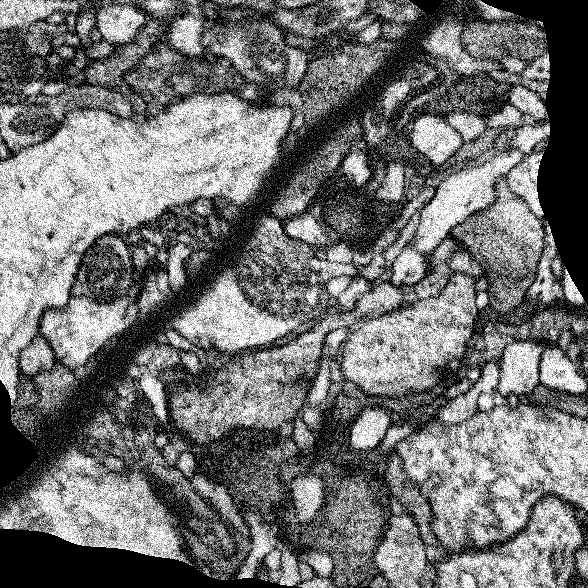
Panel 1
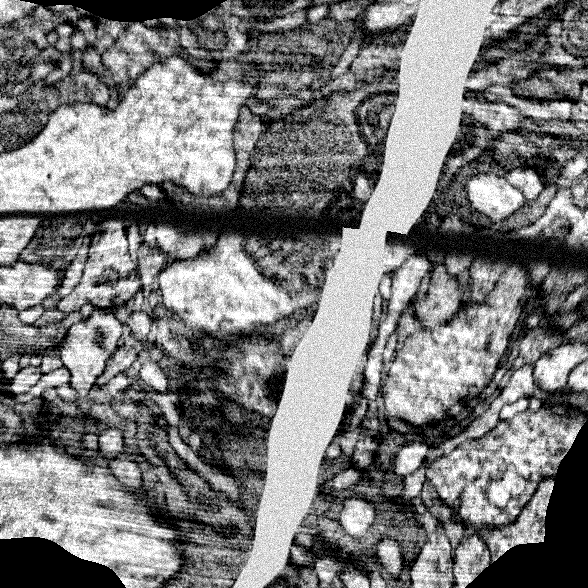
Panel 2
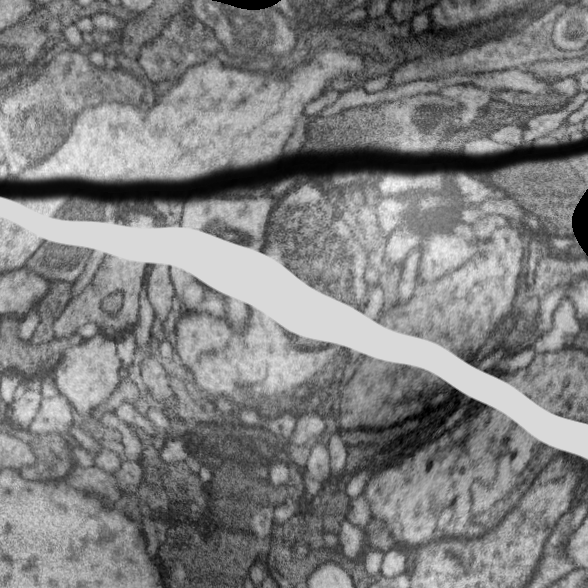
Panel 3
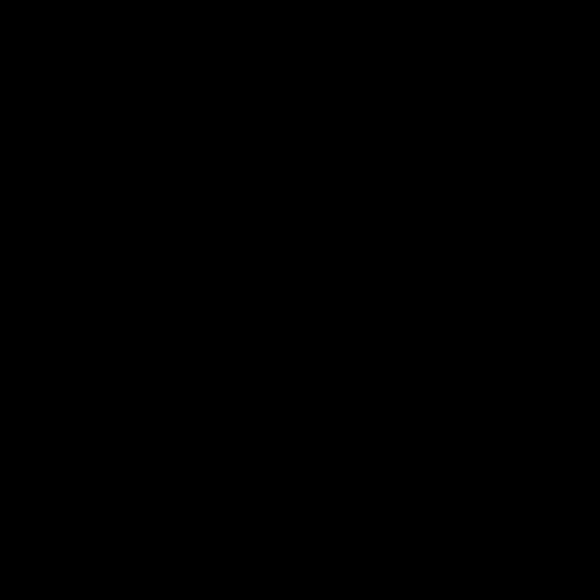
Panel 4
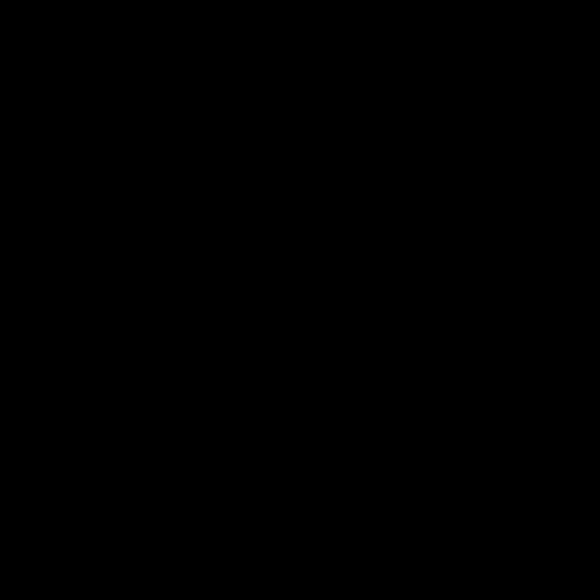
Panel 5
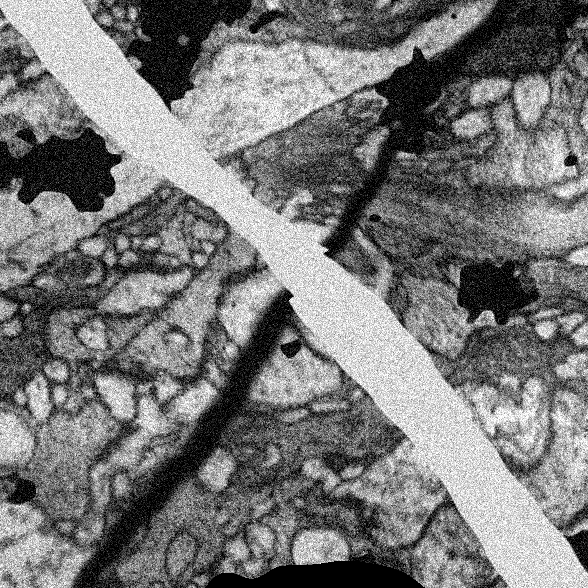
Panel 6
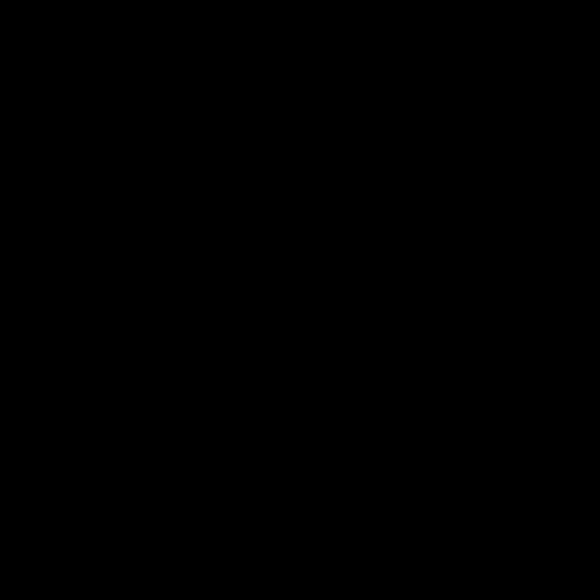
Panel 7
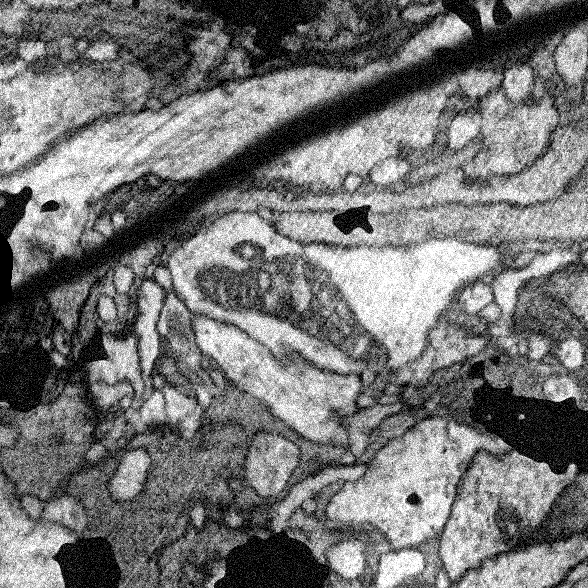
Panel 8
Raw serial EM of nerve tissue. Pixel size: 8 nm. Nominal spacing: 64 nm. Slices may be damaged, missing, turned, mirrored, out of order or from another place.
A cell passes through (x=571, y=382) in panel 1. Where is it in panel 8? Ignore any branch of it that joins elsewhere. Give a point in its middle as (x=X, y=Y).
(x=571, y=352)

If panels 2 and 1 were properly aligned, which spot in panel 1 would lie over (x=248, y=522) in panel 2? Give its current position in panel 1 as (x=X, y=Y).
(x=232, y=530)

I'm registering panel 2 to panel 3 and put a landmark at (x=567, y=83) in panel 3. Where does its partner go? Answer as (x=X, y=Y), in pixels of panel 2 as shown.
(x=577, y=98)

